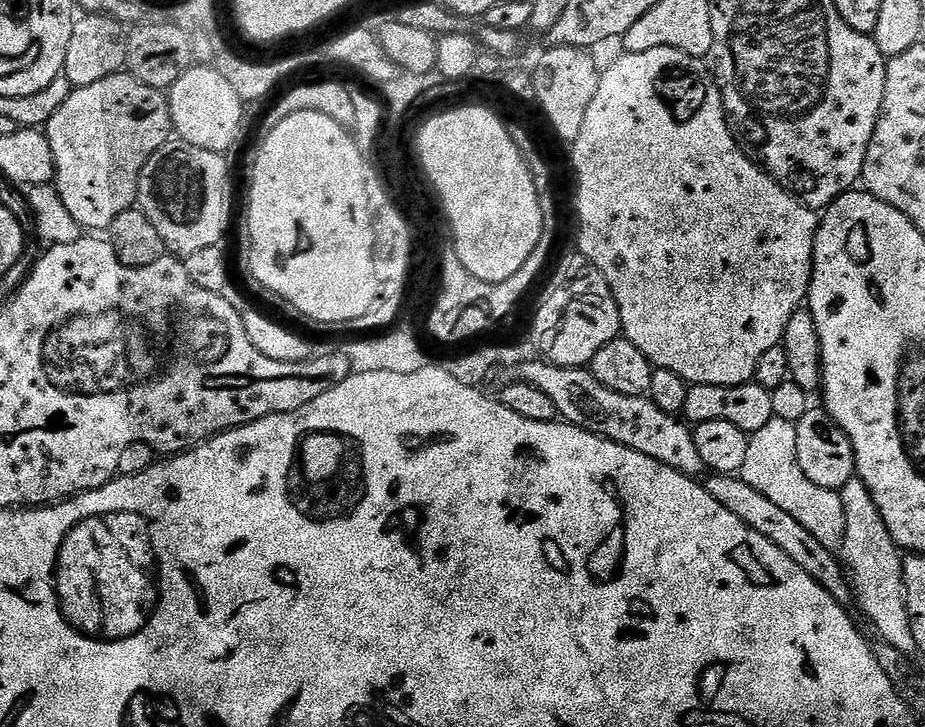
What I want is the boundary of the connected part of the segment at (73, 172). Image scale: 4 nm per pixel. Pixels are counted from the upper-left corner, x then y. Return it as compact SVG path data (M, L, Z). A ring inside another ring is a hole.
M127 71L102 78L102 82L94 82L94 86L73 88L70 98L66 98L65 104L58 109L58 114L50 118L46 131L54 154L56 193L62 198L66 210L70 210L74 222L78 222L84 230L111 229L114 218L137 203L140 175L146 162L150 162L152 155L174 136L167 95L159 88L146 86L146 82L138 82L138 78L129 76Z

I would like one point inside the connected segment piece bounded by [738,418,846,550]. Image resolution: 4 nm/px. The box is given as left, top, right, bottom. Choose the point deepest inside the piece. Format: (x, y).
(772, 467)

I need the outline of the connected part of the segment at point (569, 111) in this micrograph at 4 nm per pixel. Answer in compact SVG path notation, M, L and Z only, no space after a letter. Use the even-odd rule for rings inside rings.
M552 46L540 56L532 72L534 87L537 90L535 103L544 111L548 124L567 142L575 142L582 134L582 122L586 122L586 110L594 94L598 94L598 82L602 71L596 65L593 53L586 48L574 46Z

